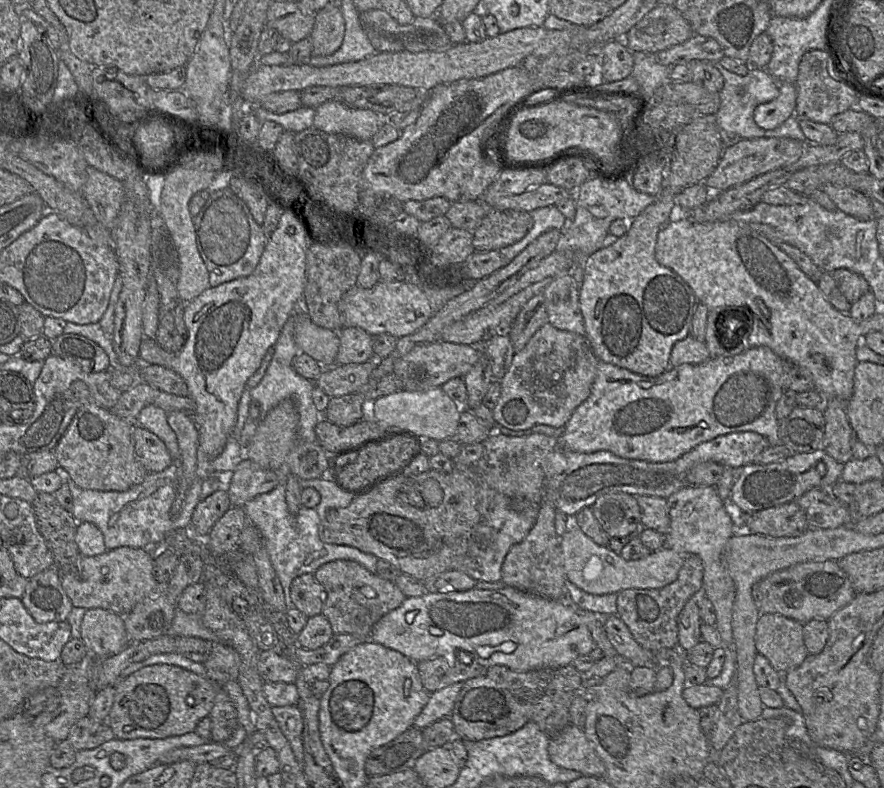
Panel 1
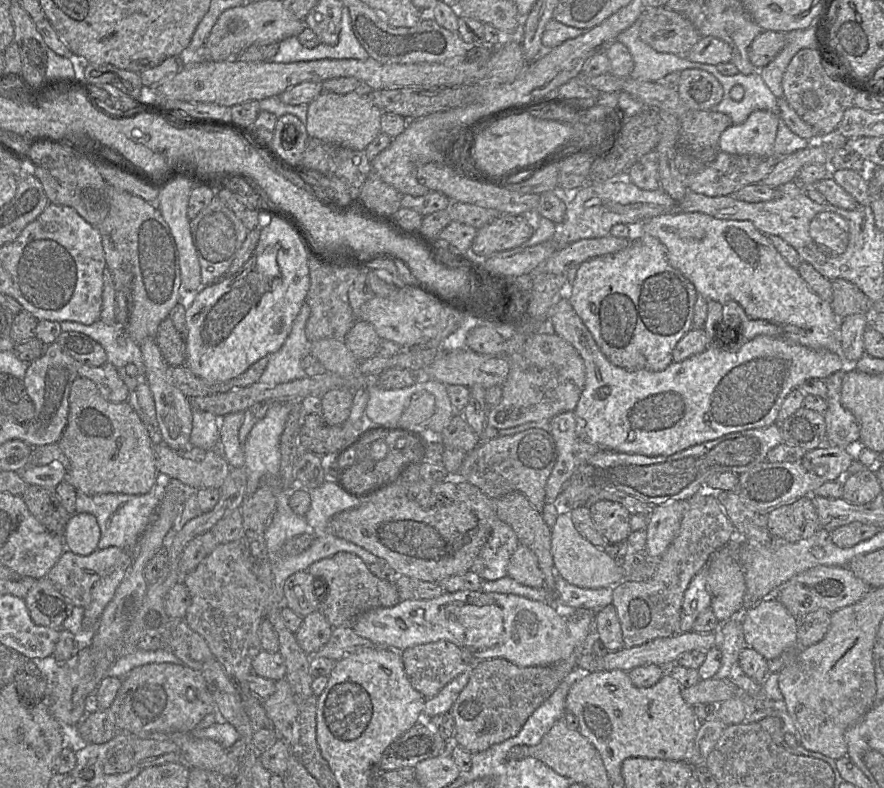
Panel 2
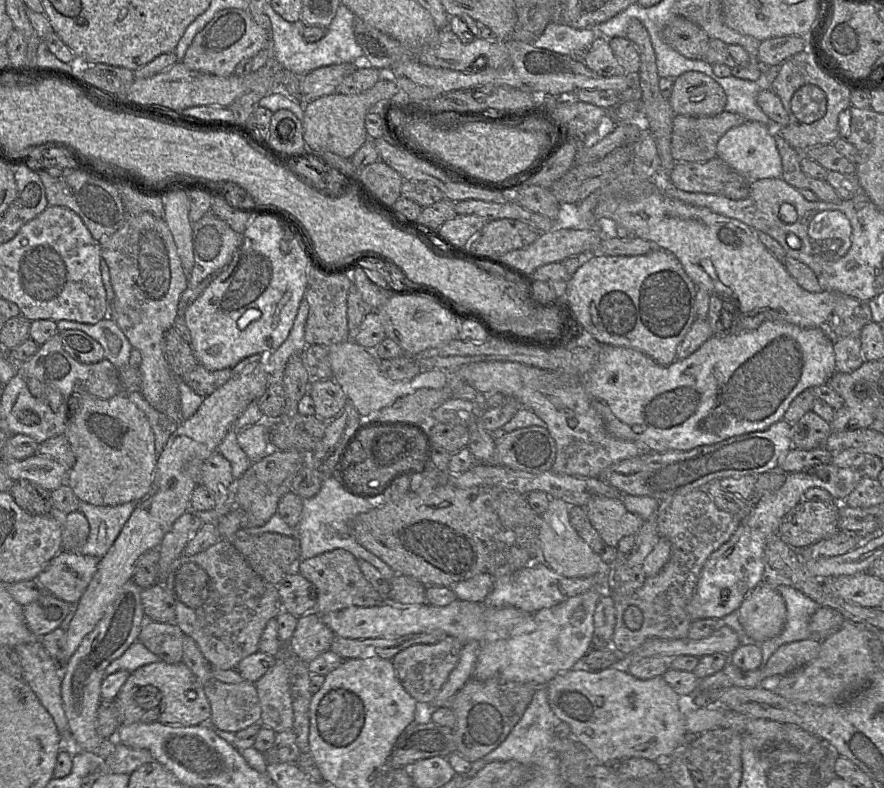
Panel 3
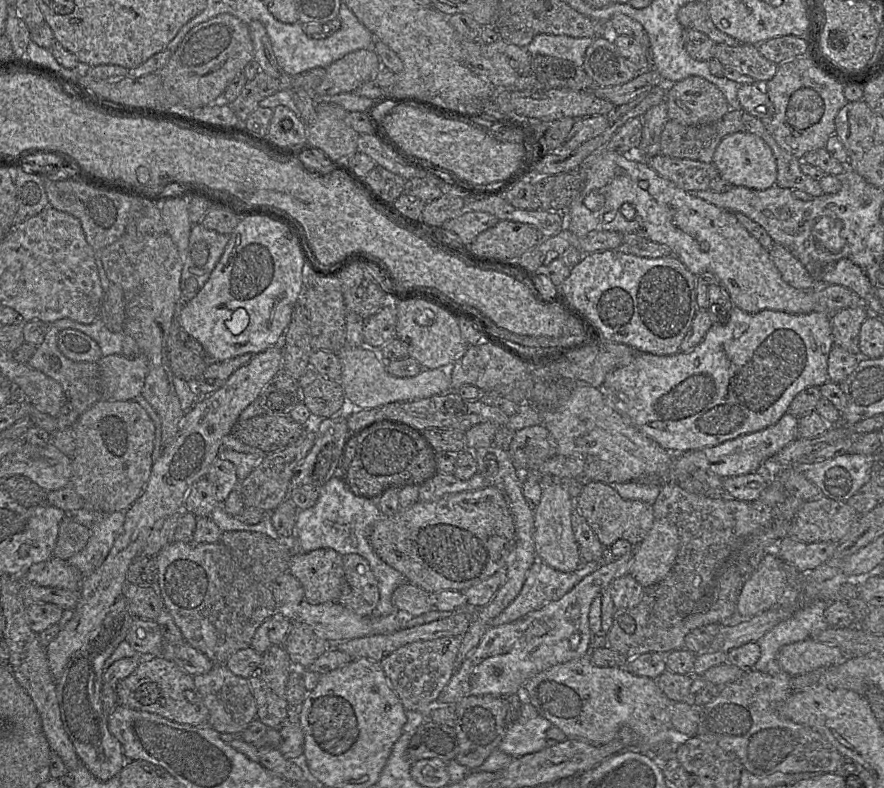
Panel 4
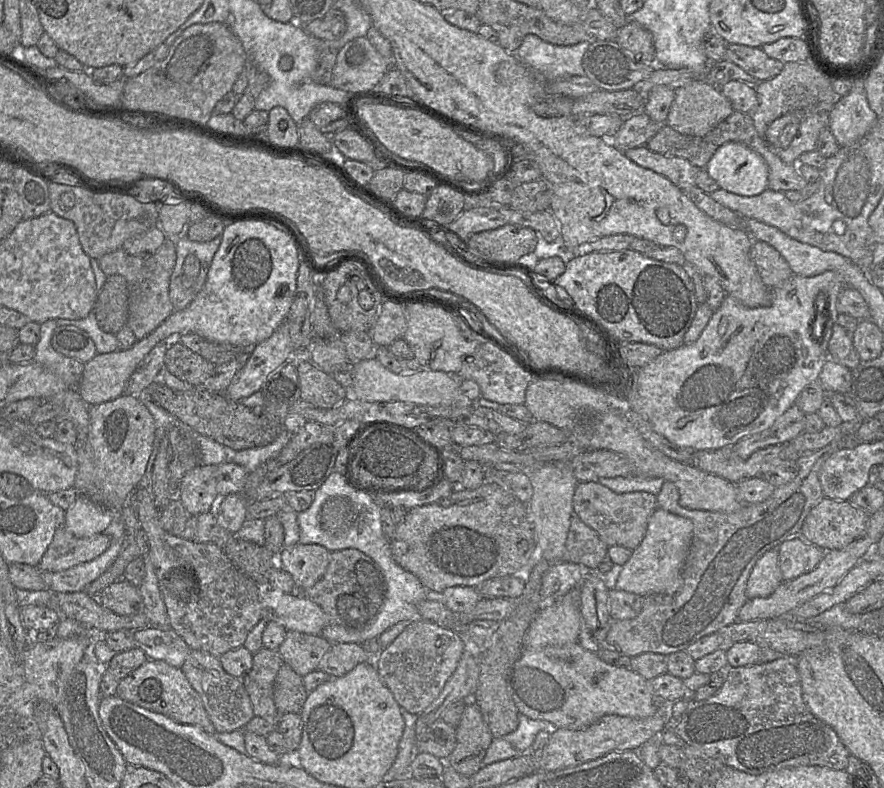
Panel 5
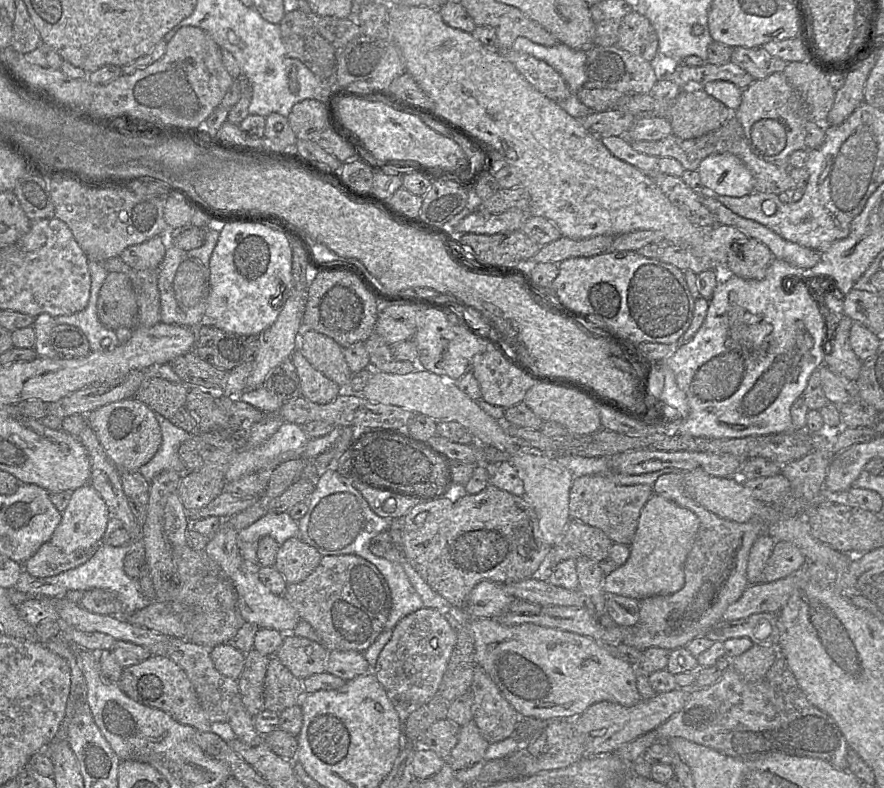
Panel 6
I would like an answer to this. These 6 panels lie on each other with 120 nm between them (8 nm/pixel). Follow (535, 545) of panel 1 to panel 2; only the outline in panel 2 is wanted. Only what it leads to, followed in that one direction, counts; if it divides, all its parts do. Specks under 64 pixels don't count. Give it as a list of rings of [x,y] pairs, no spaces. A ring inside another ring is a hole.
[[[574,411],[560,413],[549,423],[557,445],[557,461],[546,483],[545,503],[557,503],[575,471],[597,452],[607,449],[591,443],[582,435]],[[522,544],[517,547],[510,558],[508,576],[525,586],[544,587],[544,576],[539,568],[537,557]]]

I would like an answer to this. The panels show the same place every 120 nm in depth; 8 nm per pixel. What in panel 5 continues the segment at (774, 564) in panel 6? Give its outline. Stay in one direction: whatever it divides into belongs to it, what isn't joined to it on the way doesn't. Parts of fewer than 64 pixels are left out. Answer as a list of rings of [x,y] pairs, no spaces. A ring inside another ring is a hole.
[[[795,536],[782,542],[778,547],[779,567],[784,581],[812,571],[822,560],[825,551]]]

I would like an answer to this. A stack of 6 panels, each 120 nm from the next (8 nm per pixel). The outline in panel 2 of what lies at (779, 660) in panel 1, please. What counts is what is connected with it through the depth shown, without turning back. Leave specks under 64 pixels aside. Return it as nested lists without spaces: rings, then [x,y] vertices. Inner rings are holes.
[[[774,596],[742,611],[742,630],[746,646],[757,651],[767,661],[778,658],[786,650],[797,646],[798,618],[789,613]]]

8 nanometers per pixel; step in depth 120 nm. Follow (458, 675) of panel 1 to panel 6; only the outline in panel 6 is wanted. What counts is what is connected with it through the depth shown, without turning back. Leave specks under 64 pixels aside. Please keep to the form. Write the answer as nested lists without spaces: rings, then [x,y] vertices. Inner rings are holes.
[[[423,607],[403,617],[392,629],[392,636],[379,654],[372,671],[395,703],[418,707],[438,694],[457,633],[442,611]]]

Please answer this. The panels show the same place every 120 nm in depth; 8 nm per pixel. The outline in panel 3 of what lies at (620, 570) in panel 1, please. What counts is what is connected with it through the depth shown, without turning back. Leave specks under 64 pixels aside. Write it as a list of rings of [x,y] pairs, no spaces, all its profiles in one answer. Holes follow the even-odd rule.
[[[553,498],[550,500],[548,509],[541,516],[540,542],[544,559],[547,566],[557,574],[567,578],[581,578],[599,574],[606,570],[606,580],[608,576],[608,565],[606,565],[600,554],[595,553],[590,546],[577,534],[572,527],[569,518],[570,506],[561,499]]]

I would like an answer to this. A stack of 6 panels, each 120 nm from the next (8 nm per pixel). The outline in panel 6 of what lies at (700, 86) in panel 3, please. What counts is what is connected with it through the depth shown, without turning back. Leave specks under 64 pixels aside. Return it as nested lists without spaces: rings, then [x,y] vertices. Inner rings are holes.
[[[703,89],[683,91],[672,102],[669,121],[672,134],[692,139],[720,128],[732,112]]]

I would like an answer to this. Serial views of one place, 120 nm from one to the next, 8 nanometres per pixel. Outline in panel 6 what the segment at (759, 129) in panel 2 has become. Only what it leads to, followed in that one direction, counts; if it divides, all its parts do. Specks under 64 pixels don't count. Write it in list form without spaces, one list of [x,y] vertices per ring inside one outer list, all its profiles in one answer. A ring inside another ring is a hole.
[[[712,154],[700,162],[697,171],[713,195],[742,197],[755,191],[751,172],[733,154]]]

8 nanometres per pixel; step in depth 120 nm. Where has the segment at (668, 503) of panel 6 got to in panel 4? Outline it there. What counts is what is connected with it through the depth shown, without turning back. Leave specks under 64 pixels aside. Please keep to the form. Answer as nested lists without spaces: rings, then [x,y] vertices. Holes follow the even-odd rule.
[[[655,519],[645,539],[633,548],[629,574],[643,588],[661,581],[672,569],[679,547],[677,527],[669,521]]]

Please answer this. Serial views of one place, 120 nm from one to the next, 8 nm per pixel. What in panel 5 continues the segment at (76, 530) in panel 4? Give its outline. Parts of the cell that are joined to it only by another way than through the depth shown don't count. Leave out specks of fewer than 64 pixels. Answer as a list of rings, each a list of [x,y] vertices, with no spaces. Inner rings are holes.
[[[64,525],[57,528],[38,568],[43,572],[63,571],[101,555],[110,546],[111,539],[105,534],[79,538]]]

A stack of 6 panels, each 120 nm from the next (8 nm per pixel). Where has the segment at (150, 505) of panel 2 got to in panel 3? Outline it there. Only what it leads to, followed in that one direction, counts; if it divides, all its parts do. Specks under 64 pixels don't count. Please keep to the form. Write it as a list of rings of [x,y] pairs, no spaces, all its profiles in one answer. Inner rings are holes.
[[[80,501],[79,510],[87,518],[90,531],[78,553],[102,559],[114,544],[137,503],[132,501],[117,506],[95,506]]]

